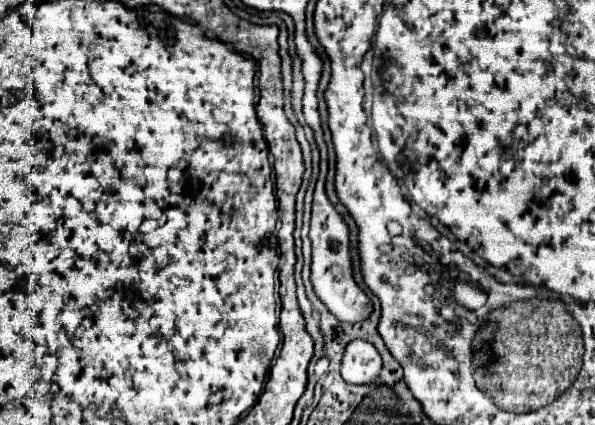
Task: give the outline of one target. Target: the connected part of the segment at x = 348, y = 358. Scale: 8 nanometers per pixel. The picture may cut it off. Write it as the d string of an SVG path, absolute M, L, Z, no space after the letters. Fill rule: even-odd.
M353 340L343 354L341 378L347 384L369 384L381 372L381 356L367 340Z

